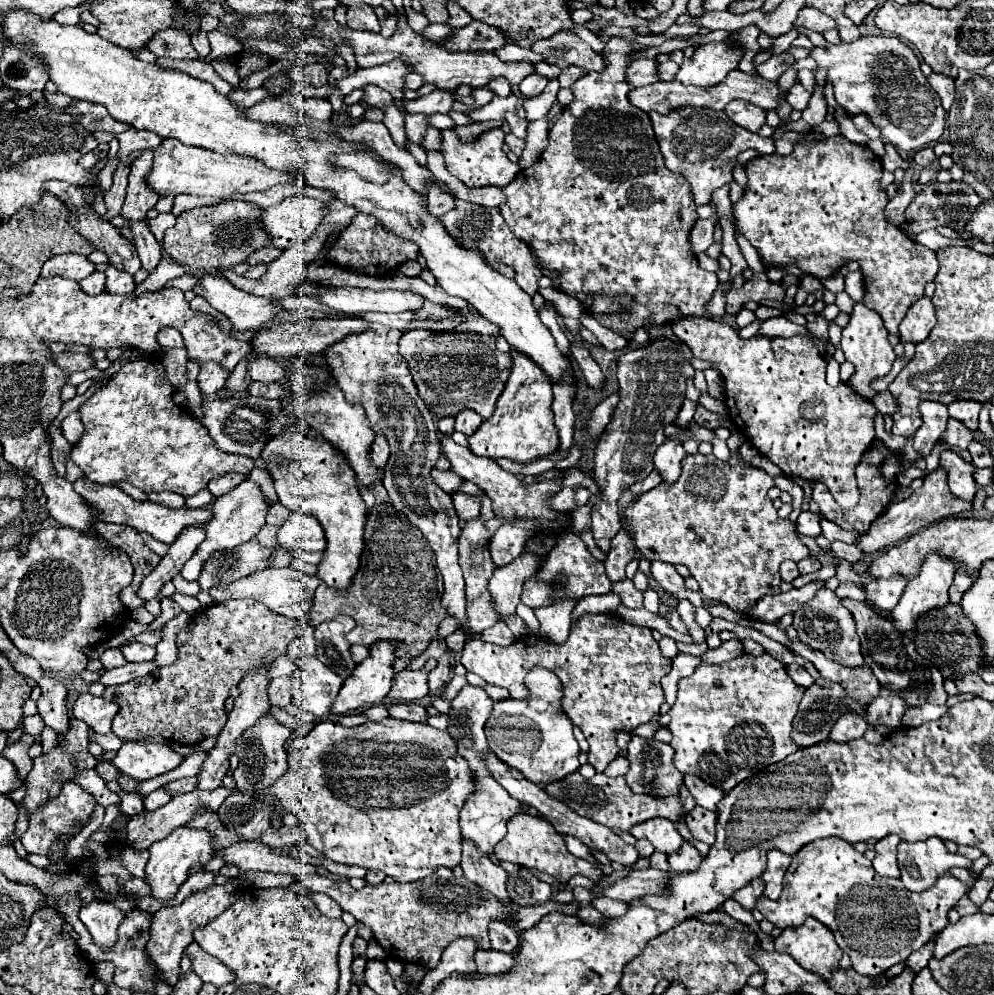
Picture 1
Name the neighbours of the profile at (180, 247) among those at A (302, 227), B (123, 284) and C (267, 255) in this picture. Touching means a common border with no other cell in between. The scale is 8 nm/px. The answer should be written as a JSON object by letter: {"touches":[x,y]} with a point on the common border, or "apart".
{"A":{"touches":[262,227]},"B":"apart","C":{"touches":[254,251]}}

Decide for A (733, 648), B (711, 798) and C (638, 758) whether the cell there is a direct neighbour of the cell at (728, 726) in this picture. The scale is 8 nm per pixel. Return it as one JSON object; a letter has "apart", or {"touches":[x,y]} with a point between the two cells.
{"A":{"touches":[722,662]},"B":{"touches":[705,781]},"C":{"touches":[672,759]}}

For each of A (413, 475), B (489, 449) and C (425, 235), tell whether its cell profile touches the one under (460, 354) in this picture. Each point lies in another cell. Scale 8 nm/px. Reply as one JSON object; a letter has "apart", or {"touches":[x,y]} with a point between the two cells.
{"A":{"touches":[410,373]},"B":{"touches":[503,387]},"C":{"touches":[490,321]}}

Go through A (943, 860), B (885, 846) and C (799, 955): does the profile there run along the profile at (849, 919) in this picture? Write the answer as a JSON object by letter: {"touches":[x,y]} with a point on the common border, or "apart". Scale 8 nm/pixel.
{"A":{"touches":[926,889]},"B":{"touches":[882,875]},"C":{"touches":[821,923]}}

